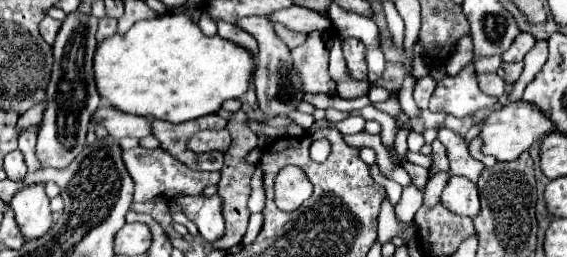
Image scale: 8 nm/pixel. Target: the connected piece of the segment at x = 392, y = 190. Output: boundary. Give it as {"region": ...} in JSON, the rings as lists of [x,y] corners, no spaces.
{"region":[[[373,164],[373,166],[371,166],[371,172],[373,172],[375,182],[377,182],[377,184],[383,184],[383,186],[387,188],[387,198],[391,200],[391,204],[397,204],[397,202],[399,202],[399,198],[401,198],[403,188],[401,188],[397,182],[393,182],[393,180],[389,180],[389,178],[381,176],[381,174],[379,174],[379,166],[377,166],[377,164]]]}

